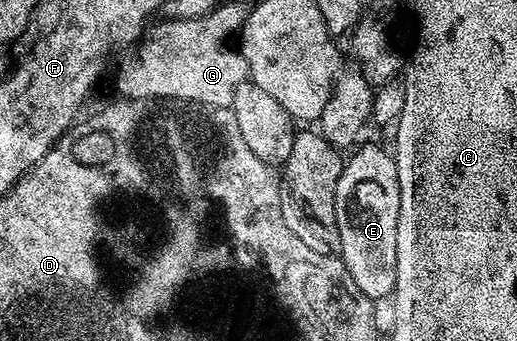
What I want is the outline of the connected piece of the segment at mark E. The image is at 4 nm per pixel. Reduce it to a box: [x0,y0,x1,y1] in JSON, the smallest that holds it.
[335,144,401,302]

